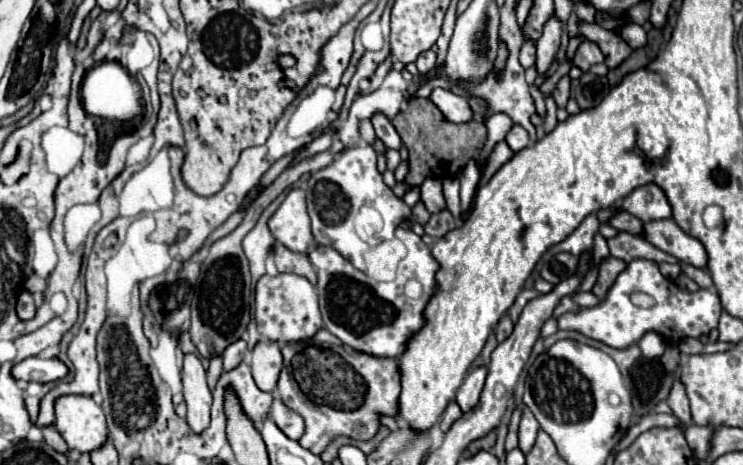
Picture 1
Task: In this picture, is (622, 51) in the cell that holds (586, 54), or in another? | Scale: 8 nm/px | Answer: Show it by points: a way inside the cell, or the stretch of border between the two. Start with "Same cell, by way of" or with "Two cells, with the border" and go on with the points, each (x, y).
Two cells, with the border (585, 39), (595, 42), (600, 47), (600, 50), (602, 50), (602, 52), (604, 53), (605, 62)

